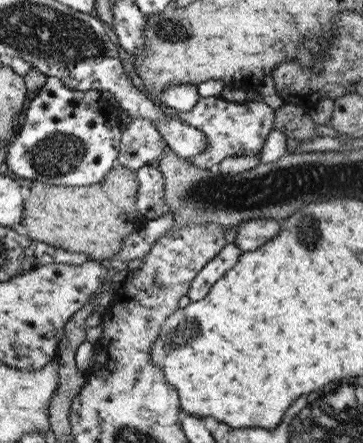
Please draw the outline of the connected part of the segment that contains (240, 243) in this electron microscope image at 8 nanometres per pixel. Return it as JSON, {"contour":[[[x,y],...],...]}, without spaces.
{"contour":[[[270,218],[254,219],[240,224],[234,244],[242,253],[256,250],[271,241],[280,231],[281,221]]]}

